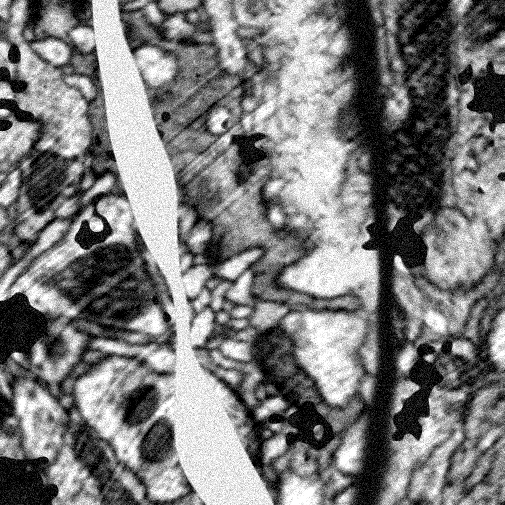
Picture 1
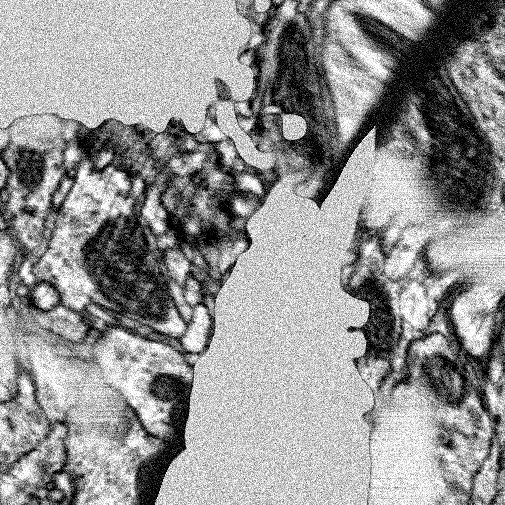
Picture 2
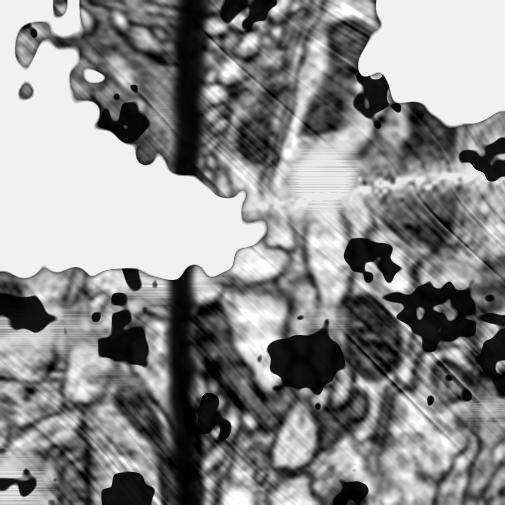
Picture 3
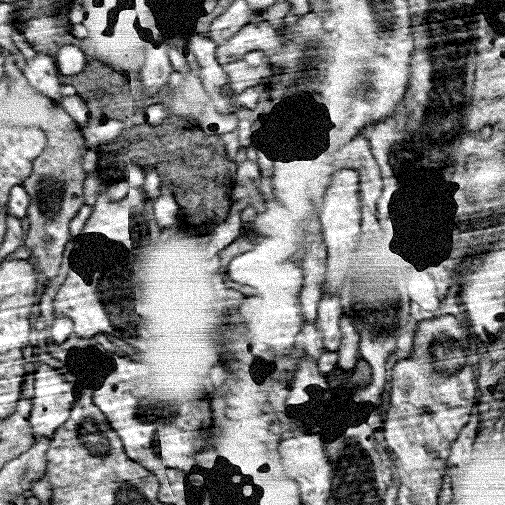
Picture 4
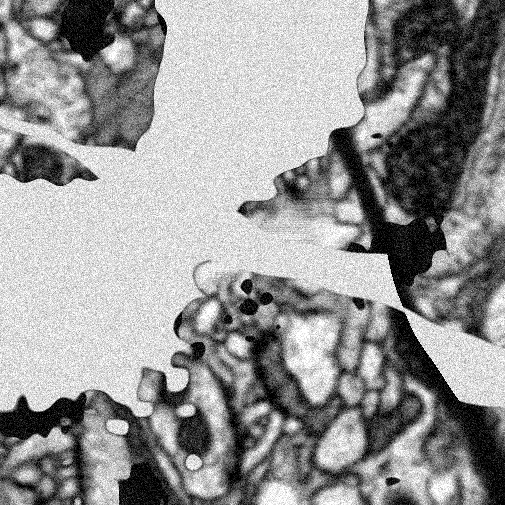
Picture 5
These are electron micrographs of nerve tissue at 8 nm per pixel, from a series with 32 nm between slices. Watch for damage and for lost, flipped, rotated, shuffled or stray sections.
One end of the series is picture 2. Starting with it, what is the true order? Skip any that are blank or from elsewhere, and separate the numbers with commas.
2, 4, 3, 1, 5

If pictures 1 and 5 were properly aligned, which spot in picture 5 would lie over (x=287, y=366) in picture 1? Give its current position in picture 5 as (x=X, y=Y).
(x=275, y=368)

